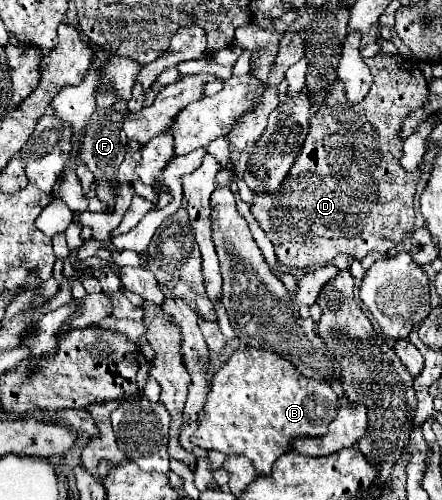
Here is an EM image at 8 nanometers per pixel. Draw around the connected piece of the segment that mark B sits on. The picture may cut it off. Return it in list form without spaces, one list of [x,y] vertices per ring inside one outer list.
[[[251,346],[247,350],[235,350],[233,356],[213,376],[207,402],[199,412],[199,428],[191,436],[191,442],[205,450],[219,450],[223,454],[247,456],[253,462],[257,474],[269,474],[273,462],[283,452],[287,452],[293,436],[327,434],[329,422],[337,416],[335,400],[337,394],[329,384],[321,384],[313,378],[303,376],[291,362],[287,362],[279,354]]]

